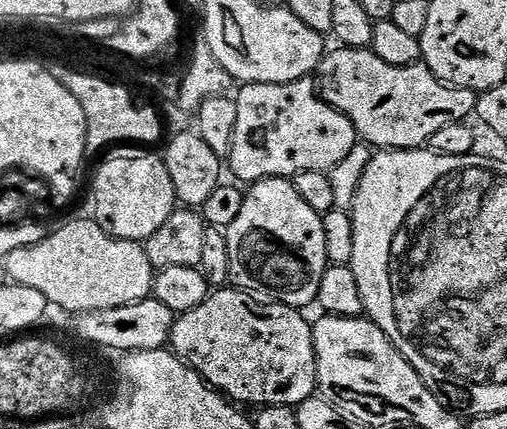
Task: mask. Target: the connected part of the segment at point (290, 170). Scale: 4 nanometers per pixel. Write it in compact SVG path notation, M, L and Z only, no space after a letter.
M314 78L298 79L292 83L245 83L238 88L234 101L237 105L237 129L231 142L229 171L243 185L260 183L262 179L286 179L306 171L330 173L357 142L349 117L325 102Z

